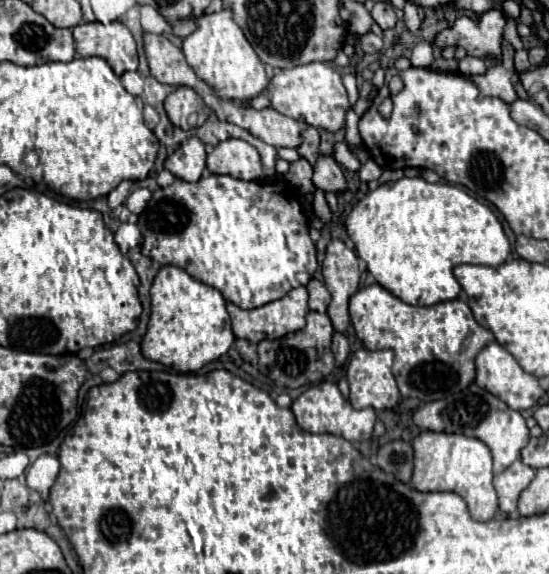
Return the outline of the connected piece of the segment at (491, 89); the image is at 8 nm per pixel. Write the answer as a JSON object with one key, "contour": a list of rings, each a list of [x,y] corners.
{"contour":[[[505,39],[502,40],[502,49],[500,65],[490,67],[486,75],[470,75],[470,79],[472,79],[472,83],[476,83],[476,87],[480,87],[482,95],[492,95],[492,97],[504,99],[506,103],[512,103],[514,99],[518,99],[511,81],[515,70],[515,50]]]}

